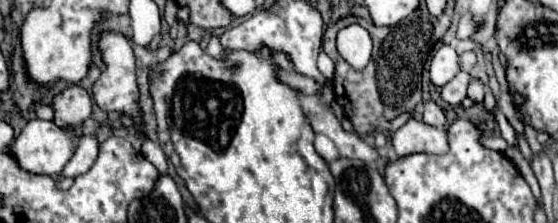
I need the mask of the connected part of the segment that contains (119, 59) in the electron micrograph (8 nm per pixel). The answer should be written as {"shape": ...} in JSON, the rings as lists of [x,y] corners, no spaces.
{"shape":[[[102,33],[98,47],[102,51],[102,59],[106,61],[106,69],[102,71],[100,79],[92,87],[94,101],[104,111],[120,111],[120,113],[138,117],[140,113],[138,85],[136,85],[136,73],[134,73],[134,55],[132,55],[132,47],[128,39],[122,33]]]}

